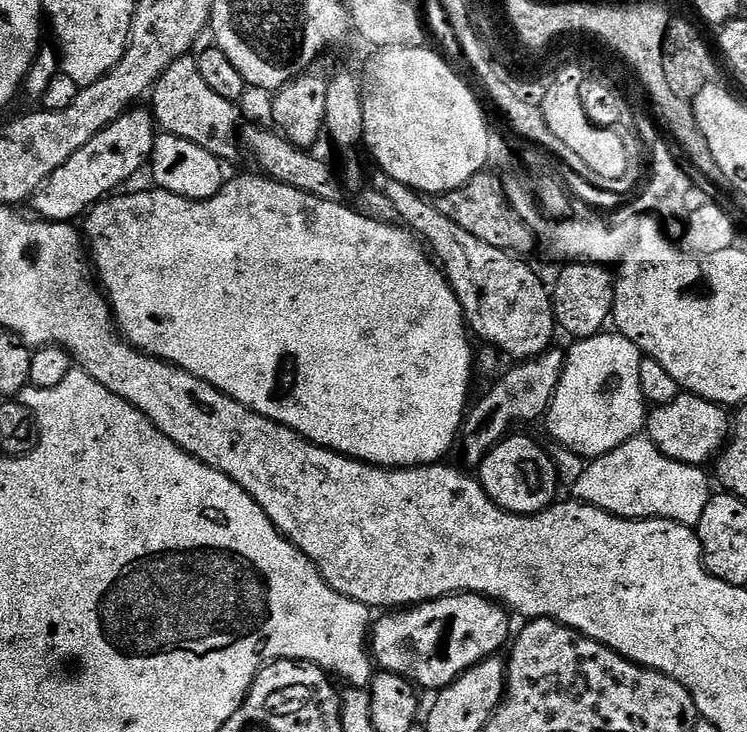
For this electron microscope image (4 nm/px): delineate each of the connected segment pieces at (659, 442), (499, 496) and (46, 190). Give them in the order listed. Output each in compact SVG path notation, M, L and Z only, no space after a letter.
M681 394L668 404L653 407L646 416L646 436L666 458L680 463L704 466L723 449L730 435L730 416L718 404L700 396Z
M509 435L493 445L487 458L480 463L478 479L499 508L517 512L519 516L530 516L533 512L543 512L557 499L556 464L538 441L516 435Z
M133 107L114 123L107 124L98 134L94 134L94 138L90 138L90 142L86 142L86 146L82 146L78 154L74 154L66 163L58 166L58 170L54 170L54 174L50 174L50 178L46 178L42 186L38 186L38 190L30 201L30 207L39 219L72 222L75 221L75 216L83 217L92 205L105 199L109 194L115 193L119 189L116 188L119 184L126 183L143 164L145 167L149 163L152 148L156 145L158 125L151 111L147 107L140 107Z

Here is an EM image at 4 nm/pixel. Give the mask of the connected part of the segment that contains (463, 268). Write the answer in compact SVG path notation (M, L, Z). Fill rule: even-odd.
M380 174L377 177L377 190L392 203L393 210L401 216L399 219L427 245L444 275L448 277L448 284L464 311L464 319L475 335L477 332L482 339L497 344L506 355L516 356L512 358L536 356L553 345L552 335L558 332L558 325L556 316L552 313L552 297L546 284L540 281L539 274L528 265L527 259L506 250L498 250L498 246L490 246L490 242L482 242L482 238L474 238L470 230L462 230L458 222L450 222L450 218L446 218L446 214L442 214L442 210L438 210L427 195L415 192L389 176Z

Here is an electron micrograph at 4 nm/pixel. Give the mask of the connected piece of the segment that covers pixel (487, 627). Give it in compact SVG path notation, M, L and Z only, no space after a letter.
M473 592L439 596L423 604L388 610L370 628L370 655L385 672L405 676L417 689L439 690L480 660L497 655L509 639L505 609L495 600Z

